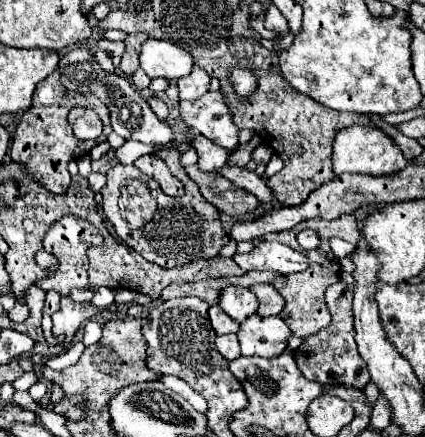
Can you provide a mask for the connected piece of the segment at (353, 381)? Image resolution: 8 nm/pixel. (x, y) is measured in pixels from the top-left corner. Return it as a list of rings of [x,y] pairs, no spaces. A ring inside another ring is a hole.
[[[343,281],[333,283],[325,291],[325,301],[331,313],[331,323],[317,331],[315,335],[307,337],[301,347],[295,351],[297,365],[301,373],[315,383],[323,385],[343,385],[343,387],[367,387],[369,385],[369,371],[363,363],[357,343],[355,343],[355,327],[353,327],[353,311],[351,311],[351,295],[355,285],[345,285]]]

